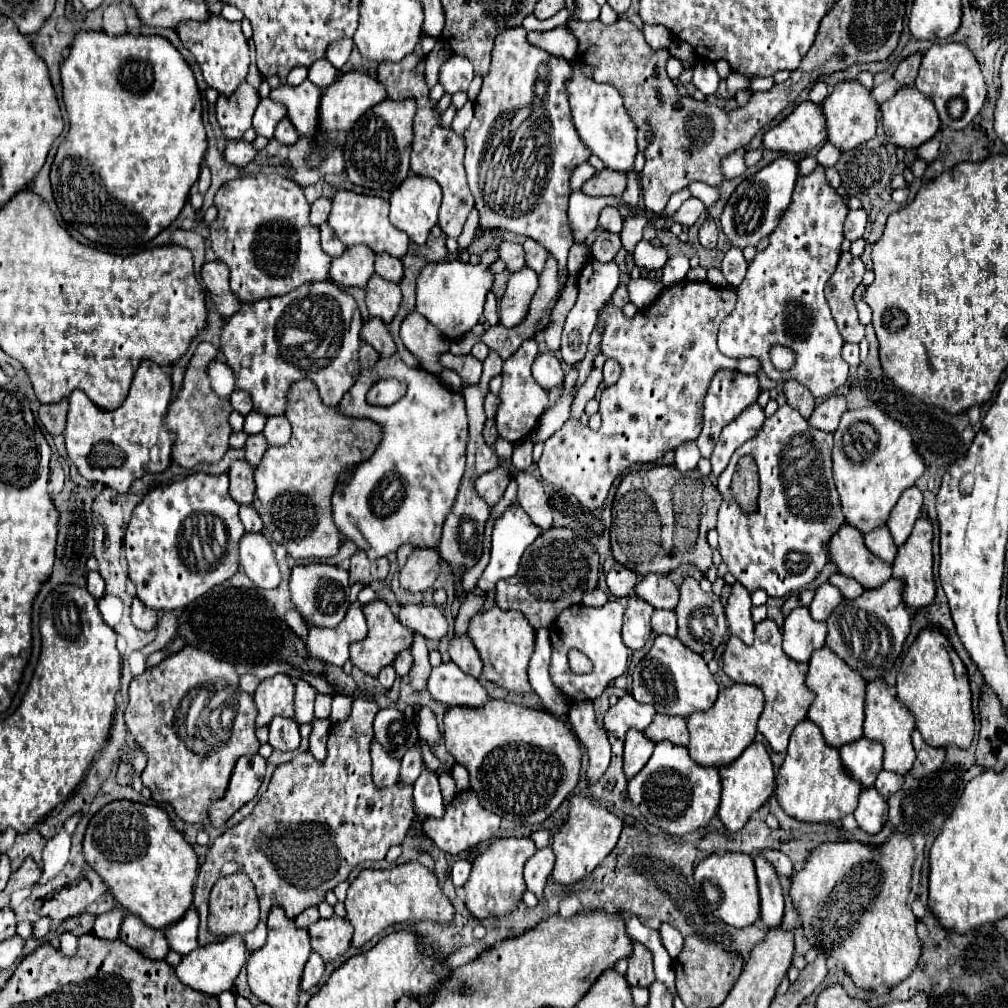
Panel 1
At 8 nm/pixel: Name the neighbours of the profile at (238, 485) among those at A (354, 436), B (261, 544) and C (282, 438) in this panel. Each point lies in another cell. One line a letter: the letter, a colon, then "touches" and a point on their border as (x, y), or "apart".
A: touches (255, 485)
B: apart
C: apart

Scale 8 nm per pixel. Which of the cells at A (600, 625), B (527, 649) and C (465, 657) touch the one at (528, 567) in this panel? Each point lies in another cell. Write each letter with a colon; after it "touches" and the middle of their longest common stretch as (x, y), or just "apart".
A: touches (563, 610)
B: touches (519, 612)
C: apart

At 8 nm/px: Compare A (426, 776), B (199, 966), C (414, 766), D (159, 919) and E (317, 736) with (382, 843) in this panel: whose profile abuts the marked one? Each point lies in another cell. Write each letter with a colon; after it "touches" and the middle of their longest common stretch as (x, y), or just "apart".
A: touches (412, 804)
B: touches (211, 942)
C: touches (404, 785)
D: touches (194, 885)
E: touches (326, 748)

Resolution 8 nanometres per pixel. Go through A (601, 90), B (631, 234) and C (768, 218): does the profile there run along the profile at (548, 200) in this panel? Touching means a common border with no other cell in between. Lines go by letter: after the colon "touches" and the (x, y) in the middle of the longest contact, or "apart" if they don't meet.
A: touches (571, 113)
B: apart
C: apart

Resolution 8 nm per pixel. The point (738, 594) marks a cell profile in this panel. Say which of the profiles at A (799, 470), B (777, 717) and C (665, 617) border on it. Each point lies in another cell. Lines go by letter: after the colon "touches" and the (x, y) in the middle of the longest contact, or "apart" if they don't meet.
A: touches (744, 586)
B: touches (742, 640)
C: apart

